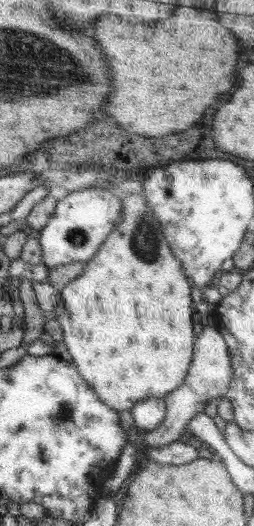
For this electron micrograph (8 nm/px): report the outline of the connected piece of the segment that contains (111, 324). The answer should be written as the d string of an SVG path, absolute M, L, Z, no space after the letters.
M131 193L122 198L122 215L119 223L115 225L113 232L109 234L105 242L100 246L97 254L86 263L86 269L81 276L78 276L73 282L70 282L63 290L62 297L65 304L65 311L58 318L62 327L63 341L67 345L69 354L71 354L72 363L77 367L81 378L89 385L89 388L98 394L101 402L110 406L113 410L131 411L137 402L145 400L150 396L155 398L164 397L166 394L173 392L182 385L194 353L194 340L196 334L193 333L193 301L191 299L191 281L183 272L180 262L173 256L170 251L169 243L161 231L161 223L148 209L142 194Z

